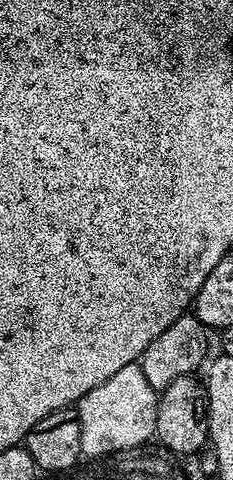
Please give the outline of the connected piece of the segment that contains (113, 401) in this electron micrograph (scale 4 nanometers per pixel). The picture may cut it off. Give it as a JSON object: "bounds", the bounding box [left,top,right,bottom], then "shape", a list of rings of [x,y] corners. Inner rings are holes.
{"bounds":[76,363,159,456],"shape":[[[138,363],[124,365],[124,369],[108,377],[104,385],[96,385],[96,389],[92,389],[76,404],[83,456],[131,451],[148,444],[146,442],[153,440],[156,435],[159,398],[159,392],[148,385],[148,377],[144,377],[144,369]]]}

